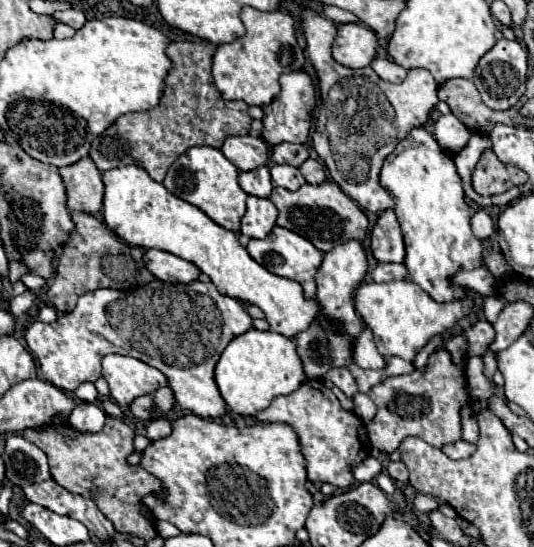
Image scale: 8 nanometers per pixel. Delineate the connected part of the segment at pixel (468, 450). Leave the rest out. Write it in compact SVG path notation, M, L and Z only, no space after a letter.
M457 441L457 443L451 443L451 445L441 447L441 451L443 451L449 459L467 459L469 455L473 455L475 445L467 443L467 441Z

